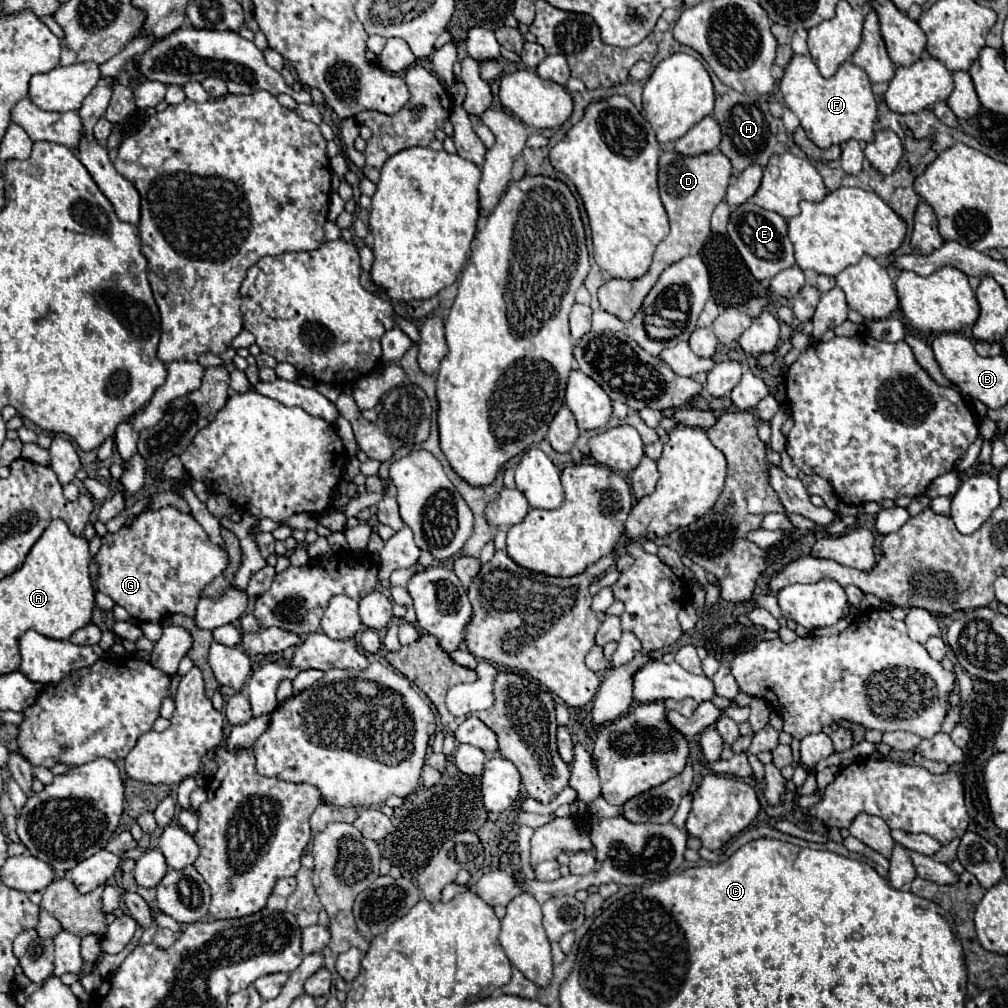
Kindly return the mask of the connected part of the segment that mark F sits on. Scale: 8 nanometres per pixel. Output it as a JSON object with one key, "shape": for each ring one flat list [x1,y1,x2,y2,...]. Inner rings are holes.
{"shape":[[793,56,785,68,783,80,779,82,779,90,783,94,783,102,791,112,797,114,801,126,815,146,829,148,831,144,845,144,847,140,873,140,877,100,871,90,869,76,853,62,841,64,835,76,823,78,811,56]]}

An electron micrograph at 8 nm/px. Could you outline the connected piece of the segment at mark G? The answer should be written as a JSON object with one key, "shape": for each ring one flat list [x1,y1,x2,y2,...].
{"shape":[[173,506,147,510,119,532,107,532,101,538,101,548,93,560,99,566,95,590,111,596,115,604,123,606,139,622,161,622,161,618,177,613,193,618,201,590,229,566,227,550,213,544,191,514,183,514]]}

